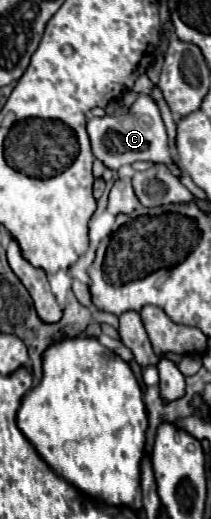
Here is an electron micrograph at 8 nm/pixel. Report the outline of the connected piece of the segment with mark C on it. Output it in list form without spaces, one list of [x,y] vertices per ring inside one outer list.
[[[139,95],[127,115],[121,115],[121,117],[105,115],[105,117],[87,119],[87,133],[91,139],[93,155],[101,159],[109,169],[117,171],[119,167],[131,165],[133,161],[153,161],[153,163],[167,165],[171,173],[181,177],[181,169],[171,159],[173,155],[167,145],[167,133],[165,133],[159,107],[151,95]]]

